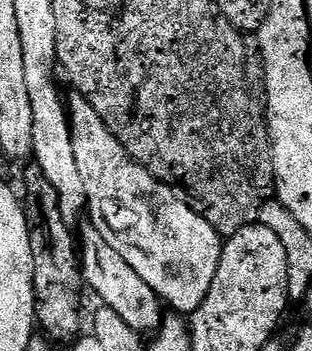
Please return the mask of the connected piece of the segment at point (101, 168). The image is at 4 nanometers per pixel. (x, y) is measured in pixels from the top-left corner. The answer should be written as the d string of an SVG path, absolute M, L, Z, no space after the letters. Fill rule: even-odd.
M75 92L72 98L66 99L65 105L71 123L71 140L73 156L77 160L77 172L81 172L81 184L85 184L87 197L86 209L91 210L90 225L105 236L113 252L125 259L125 264L153 288L153 292L168 307L171 306L176 315L190 316L197 308L201 308L201 300L209 296L209 287L213 284L213 276L217 276L217 264L221 264L221 252L224 239L209 224L209 220L201 217L186 197L180 196L172 187L159 182L141 164L137 164L127 154L127 149L113 136L111 129L97 116L93 104L85 100L83 95Z

